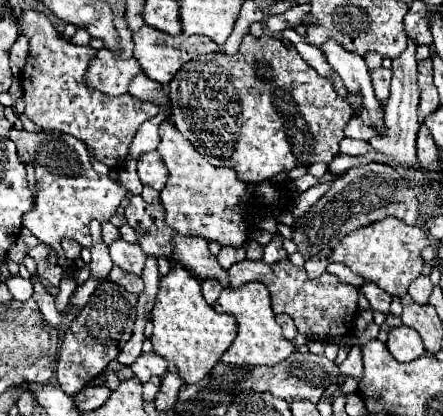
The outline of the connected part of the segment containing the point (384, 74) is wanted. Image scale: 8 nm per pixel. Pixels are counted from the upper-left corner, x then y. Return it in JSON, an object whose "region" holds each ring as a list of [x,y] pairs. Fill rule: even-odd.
{"region":[[[374,69],[370,71],[370,77],[372,77],[372,83],[374,83],[374,91],[376,91],[376,97],[384,103],[388,101],[388,93],[390,93],[390,69]]]}

